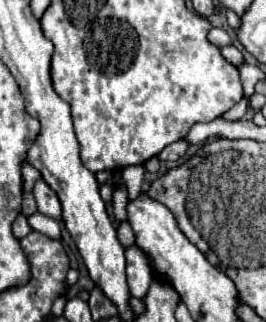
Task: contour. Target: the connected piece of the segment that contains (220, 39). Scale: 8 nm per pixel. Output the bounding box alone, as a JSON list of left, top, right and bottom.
[207,29,231,47]

